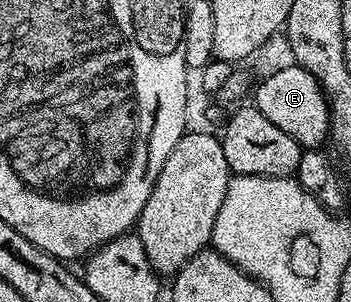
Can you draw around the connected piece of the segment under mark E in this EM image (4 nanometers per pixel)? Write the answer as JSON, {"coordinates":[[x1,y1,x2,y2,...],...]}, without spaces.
{"coordinates":[[299,64,290,66,289,69,281,70,278,74,261,79,254,88,254,107,274,126,279,126,281,130,286,130,290,138,294,138,300,143,301,149,316,150,321,147,320,144,329,139,328,130,328,100,324,96,320,83,305,68]]}

